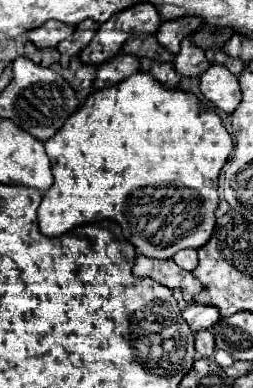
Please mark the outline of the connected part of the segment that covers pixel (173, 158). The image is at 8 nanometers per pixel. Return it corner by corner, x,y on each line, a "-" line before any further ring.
134,73
112,87
92,93
60,127
60,133
44,143
52,161
54,183
38,207
40,231
56,237
76,225
110,219
122,227
124,237
138,253
154,259
170,259
180,249
202,247
216,223
218,173
234,143
218,113
204,113
194,101
198,101
194,95
180,89
164,89
146,73

